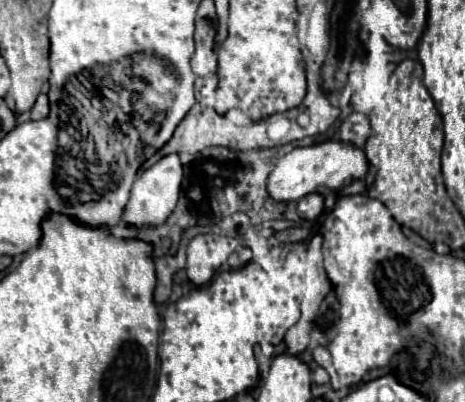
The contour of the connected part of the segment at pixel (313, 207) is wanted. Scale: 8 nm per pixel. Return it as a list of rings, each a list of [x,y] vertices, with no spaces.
[[[309,193],[309,197],[303,197],[297,205],[297,213],[301,219],[313,221],[321,215],[323,211],[323,197],[319,193]]]

